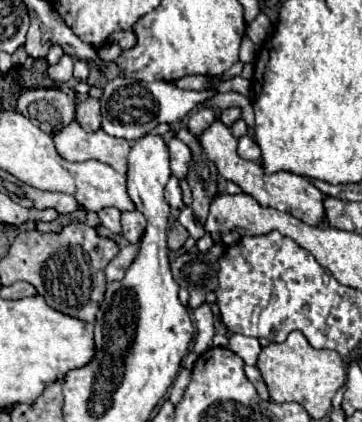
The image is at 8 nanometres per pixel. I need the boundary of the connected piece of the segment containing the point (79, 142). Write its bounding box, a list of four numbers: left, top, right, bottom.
[54,122,130,174]

